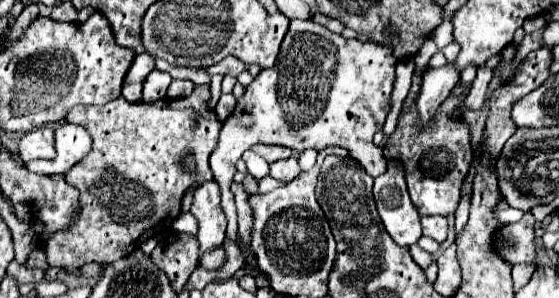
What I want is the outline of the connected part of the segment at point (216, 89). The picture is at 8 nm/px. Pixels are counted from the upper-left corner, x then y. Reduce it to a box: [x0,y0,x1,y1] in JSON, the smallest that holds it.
[207,75,223,111]

